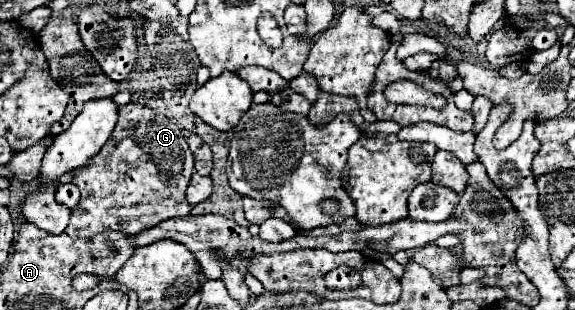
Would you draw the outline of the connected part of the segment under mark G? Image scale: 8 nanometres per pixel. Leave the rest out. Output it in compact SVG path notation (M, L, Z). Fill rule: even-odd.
M129 103L119 109L119 123L111 139L105 143L101 153L93 157L83 169L79 169L79 173L73 175L71 179L71 183L77 185L81 191L81 201L71 211L71 223L65 231L69 237L91 239L93 235L105 229L123 231L125 235L137 235L165 219L183 217L191 213L191 205L185 199L185 189L193 173L193 155L187 147L187 135L189 135L187 119L197 117L187 109L187 105L183 109L175 111L175 105L147 107L139 103Z

